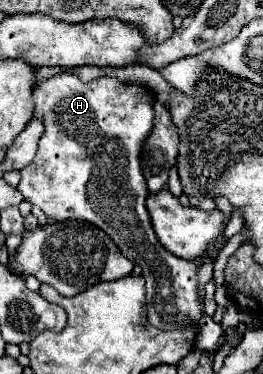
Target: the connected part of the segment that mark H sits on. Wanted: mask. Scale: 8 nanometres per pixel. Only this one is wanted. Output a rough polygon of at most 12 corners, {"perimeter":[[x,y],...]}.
{"perimeter":[[110,76],[34,88],[46,130],[24,200],[104,230],[146,318],[204,316],[198,266],[162,248],[140,152],[152,94]]}

